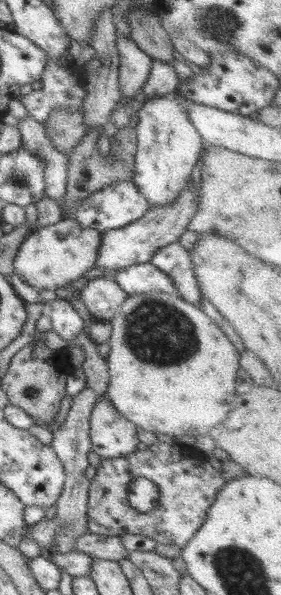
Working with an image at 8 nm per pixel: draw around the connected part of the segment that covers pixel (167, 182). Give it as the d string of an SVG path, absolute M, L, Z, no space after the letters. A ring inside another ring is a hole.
M177 92L145 100L137 115L139 121L134 127L138 144L132 181L155 208L178 198L178 193L190 183L191 171L199 161L203 148L203 139L183 111L185 107L181 102Z

